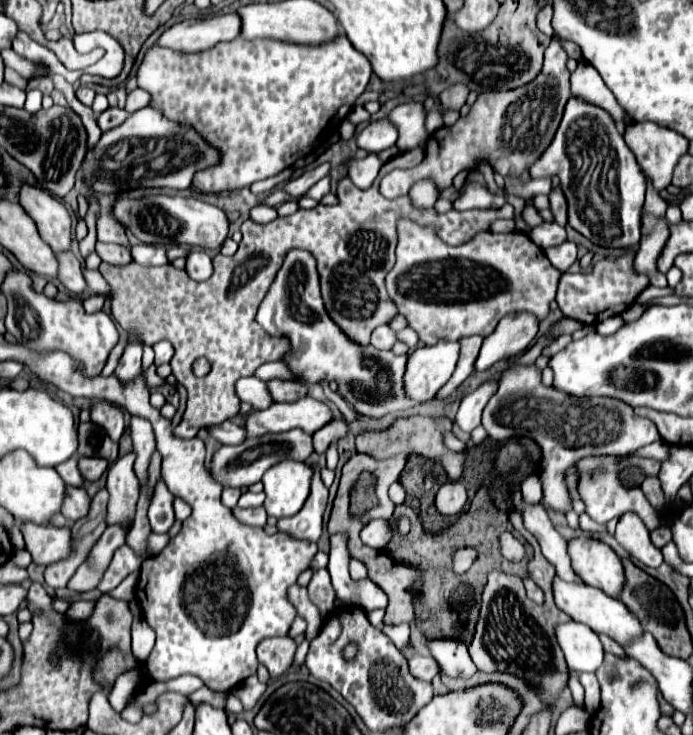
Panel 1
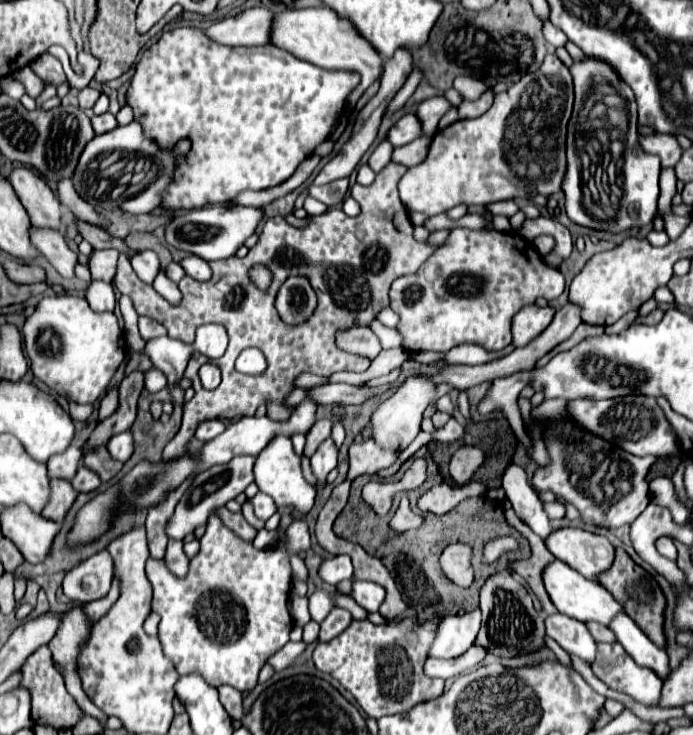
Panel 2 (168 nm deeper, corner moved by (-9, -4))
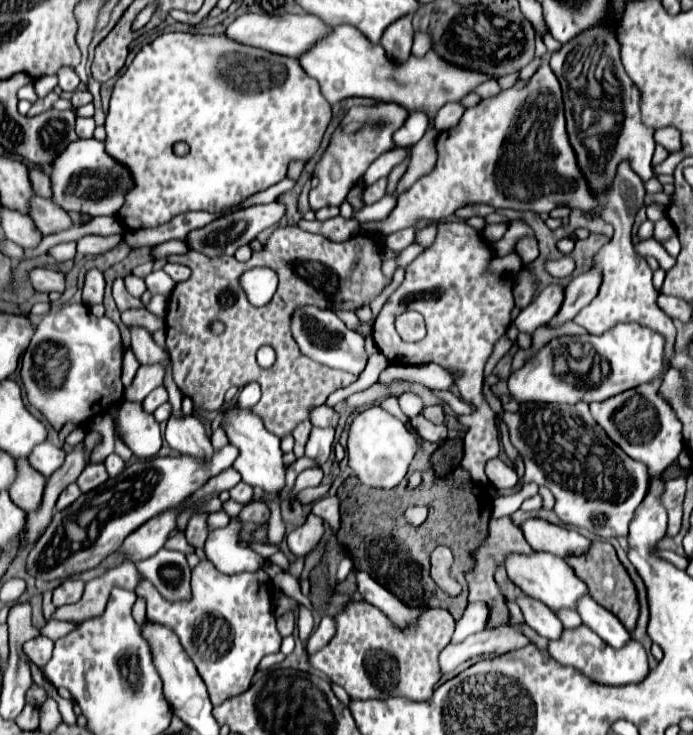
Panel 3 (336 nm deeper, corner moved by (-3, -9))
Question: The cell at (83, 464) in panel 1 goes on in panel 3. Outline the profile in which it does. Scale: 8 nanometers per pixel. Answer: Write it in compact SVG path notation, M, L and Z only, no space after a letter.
M69 484L69 486L61 492L61 496L59 496L59 500L57 500L57 510L65 510L65 508L67 508L69 504L73 504L79 496L81 496L79 486L77 486L77 484Z

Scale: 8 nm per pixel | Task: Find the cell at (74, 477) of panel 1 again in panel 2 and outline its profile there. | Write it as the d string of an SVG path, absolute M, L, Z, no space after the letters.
M67 447L67 451L59 453L59 455L51 455L51 459L47 461L47 471L51 477L59 477L59 479L73 479L79 467L79 459L81 459L81 449L77 447Z

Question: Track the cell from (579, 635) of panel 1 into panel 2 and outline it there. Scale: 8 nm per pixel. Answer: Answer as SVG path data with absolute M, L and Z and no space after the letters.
M563 613L549 615L545 619L545 631L555 639L565 651L579 655L583 661L591 663L595 659L595 639L587 627Z

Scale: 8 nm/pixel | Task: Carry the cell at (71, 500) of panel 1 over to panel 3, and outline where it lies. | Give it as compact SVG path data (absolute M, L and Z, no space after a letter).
M17 460L17 466L21 468L21 476L17 476L17 484L13 484L9 490L11 500L25 512L37 512L43 500L47 478L33 470L27 460Z

